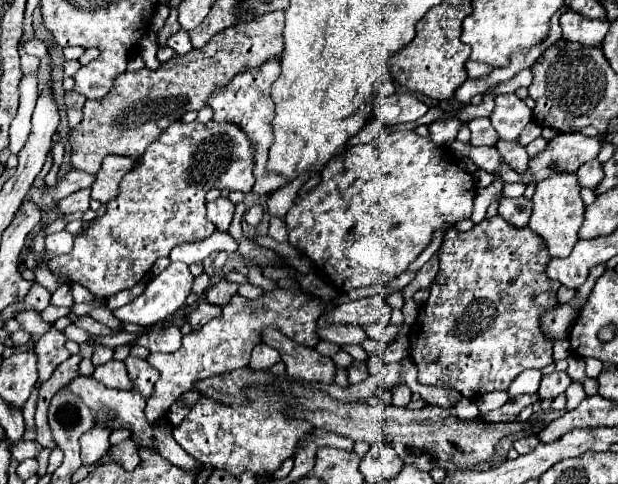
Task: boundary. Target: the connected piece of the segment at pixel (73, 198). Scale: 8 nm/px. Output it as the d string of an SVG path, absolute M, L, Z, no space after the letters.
M83 189L83 191L75 191L69 197L61 199L59 207L65 213L77 213L77 211L85 213L89 211L89 203L91 203L91 189Z

